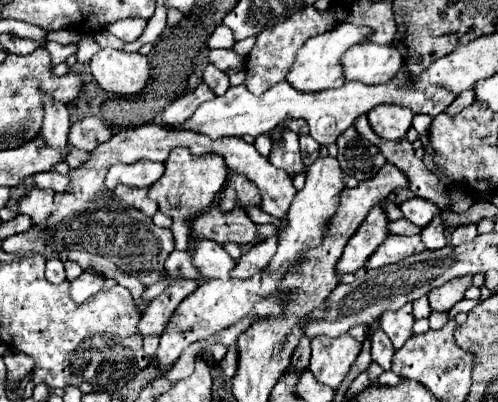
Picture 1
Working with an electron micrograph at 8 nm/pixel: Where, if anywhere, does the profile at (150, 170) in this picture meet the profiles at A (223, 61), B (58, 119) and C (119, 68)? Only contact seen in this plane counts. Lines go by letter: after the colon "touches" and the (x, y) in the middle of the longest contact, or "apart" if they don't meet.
A: apart
B: apart
C: apart

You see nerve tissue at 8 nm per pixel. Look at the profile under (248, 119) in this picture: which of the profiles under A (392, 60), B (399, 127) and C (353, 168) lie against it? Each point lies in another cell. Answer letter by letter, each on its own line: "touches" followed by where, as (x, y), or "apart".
A: touches (375, 84)
B: touches (391, 104)
C: touches (341, 133)

